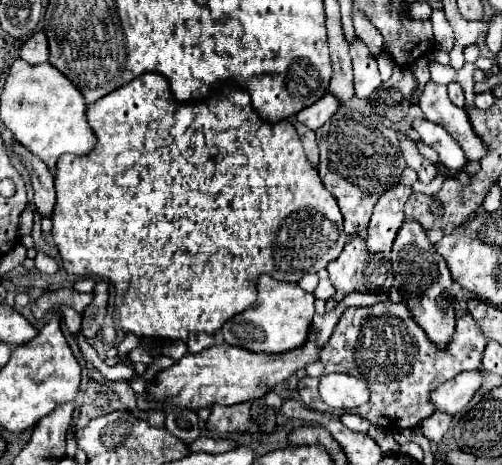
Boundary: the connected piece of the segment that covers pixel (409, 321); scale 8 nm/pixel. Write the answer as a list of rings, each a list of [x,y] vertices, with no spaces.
[[[384,301],[370,307],[350,307],[344,311],[338,325],[334,327],[330,341],[324,345],[320,361],[324,363],[326,373],[342,371],[364,379],[370,389],[370,401],[350,411],[332,409],[322,401],[318,393],[318,381],[312,377],[304,377],[298,383],[298,393],[302,401],[314,411],[330,415],[354,413],[366,417],[380,429],[414,429],[434,413],[434,407],[430,405],[430,393],[448,379],[454,379],[458,373],[478,369],[482,363],[484,347],[486,337],[480,333],[478,323],[468,311],[456,319],[456,329],[450,345],[446,345],[446,349],[438,349],[426,337],[424,329],[416,325],[414,317],[410,317],[410,309],[404,301]]]

